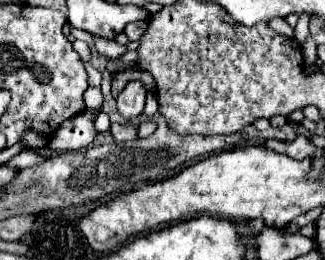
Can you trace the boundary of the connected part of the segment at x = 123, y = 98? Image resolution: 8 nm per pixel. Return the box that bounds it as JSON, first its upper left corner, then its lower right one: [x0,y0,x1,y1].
[117,82,147,120]

